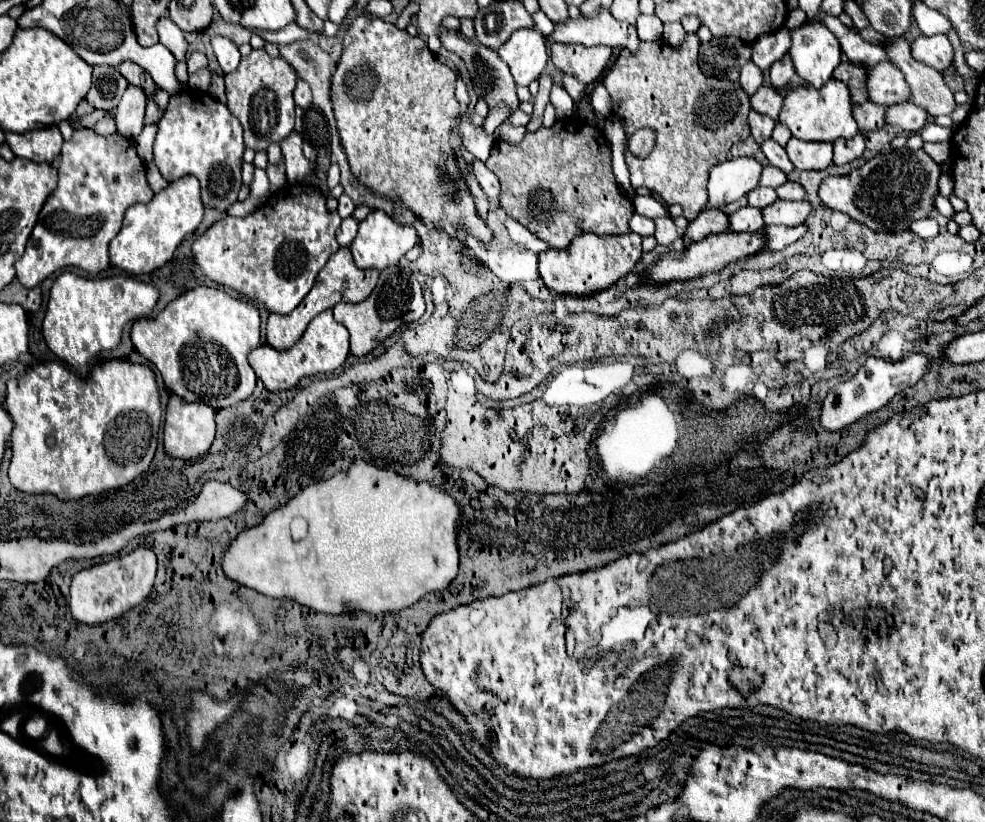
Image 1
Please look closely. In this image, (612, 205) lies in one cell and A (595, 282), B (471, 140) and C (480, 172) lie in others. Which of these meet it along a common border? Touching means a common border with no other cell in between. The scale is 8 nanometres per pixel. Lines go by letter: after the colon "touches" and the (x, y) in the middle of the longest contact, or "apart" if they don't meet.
A: touches (592, 233)
B: touches (490, 151)
C: touches (499, 182)

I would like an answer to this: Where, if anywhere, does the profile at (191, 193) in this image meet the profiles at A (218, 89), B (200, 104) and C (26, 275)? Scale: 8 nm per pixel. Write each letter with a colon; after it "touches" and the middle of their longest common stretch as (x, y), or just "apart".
A: apart
B: touches (198, 183)
C: touches (121, 225)

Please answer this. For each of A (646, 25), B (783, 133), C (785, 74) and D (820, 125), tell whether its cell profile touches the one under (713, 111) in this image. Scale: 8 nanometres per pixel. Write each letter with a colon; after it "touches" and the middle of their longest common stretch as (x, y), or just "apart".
A: touches (651, 41)
B: apart
C: apart
D: apart

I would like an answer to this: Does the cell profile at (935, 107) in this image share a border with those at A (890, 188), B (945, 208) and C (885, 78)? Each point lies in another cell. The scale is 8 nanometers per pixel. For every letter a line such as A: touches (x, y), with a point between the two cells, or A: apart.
A: apart
B: apart
C: touches (903, 78)

